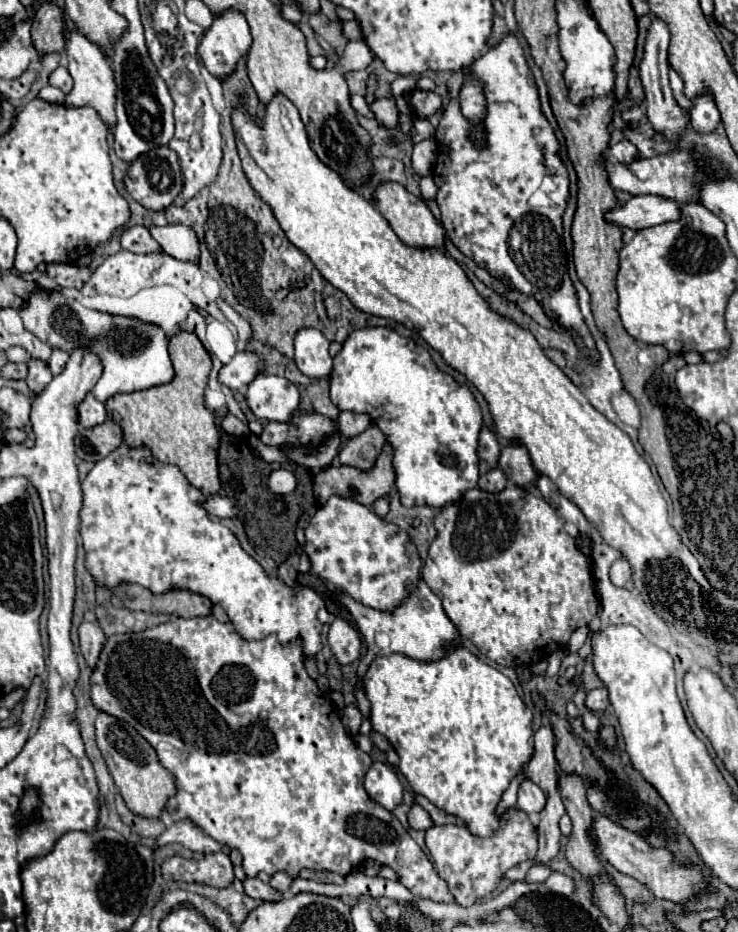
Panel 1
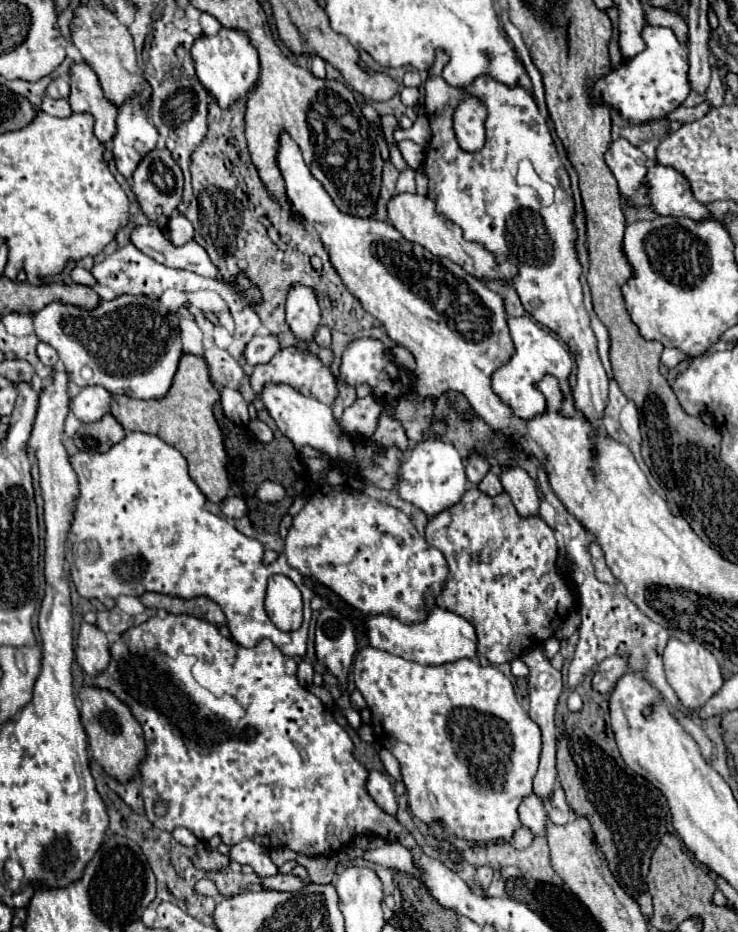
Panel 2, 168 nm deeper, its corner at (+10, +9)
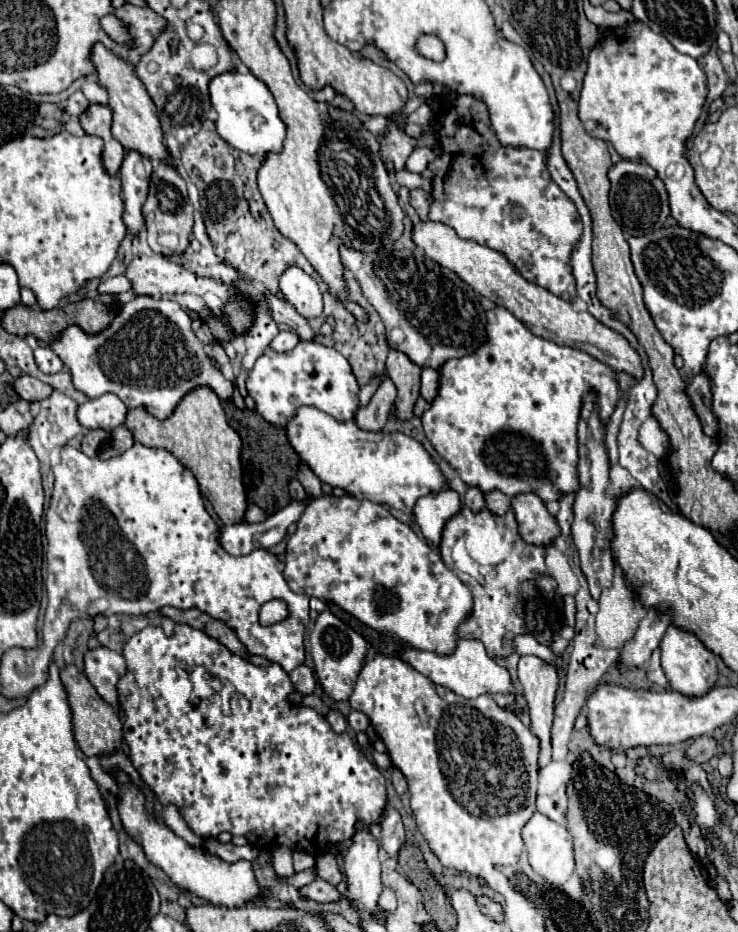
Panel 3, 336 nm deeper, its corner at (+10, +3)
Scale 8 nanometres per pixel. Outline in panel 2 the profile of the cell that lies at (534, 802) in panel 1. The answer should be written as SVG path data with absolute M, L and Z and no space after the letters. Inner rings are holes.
M528 795L522 799L518 815L522 825L530 827L534 835L546 835L546 809L536 795Z

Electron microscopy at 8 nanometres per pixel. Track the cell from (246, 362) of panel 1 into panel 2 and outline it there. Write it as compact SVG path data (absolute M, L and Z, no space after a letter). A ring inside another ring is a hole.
M256 335L244 349L244 361L252 367L268 363L278 353L278 349L280 349L280 345L274 335L266 335L266 337Z

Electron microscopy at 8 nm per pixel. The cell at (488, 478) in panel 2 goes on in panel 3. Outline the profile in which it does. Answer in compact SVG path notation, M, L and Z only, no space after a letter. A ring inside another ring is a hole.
M492 491L486 495L486 509L494 515L504 515L510 509L510 497L506 497L502 491Z

